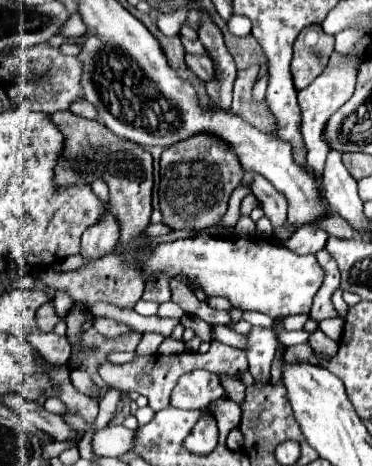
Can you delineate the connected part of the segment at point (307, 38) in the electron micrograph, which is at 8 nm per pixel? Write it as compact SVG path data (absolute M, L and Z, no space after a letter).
M320 23L300 31L300 35L294 41L294 59L292 59L292 77L296 89L304 89L326 69L332 51L334 37L324 33Z

